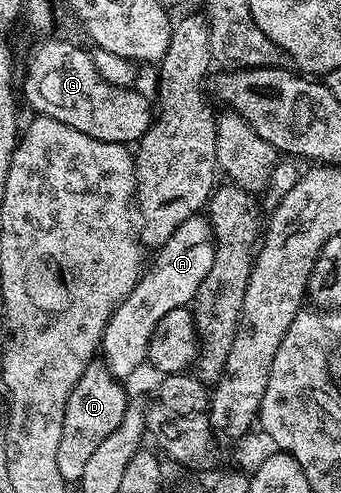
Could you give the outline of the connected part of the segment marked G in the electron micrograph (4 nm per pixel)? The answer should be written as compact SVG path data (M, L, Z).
M50 39L35 49L34 56L26 67L26 76L23 79L21 76L20 79L20 95L25 102L26 99L30 102L34 113L64 121L64 125L72 125L72 129L80 129L80 133L88 133L88 137L96 137L109 143L137 144L152 122L151 100L149 103L138 89L117 87L104 81L104 77L100 77L96 69L93 54L74 43L65 43L62 39Z

